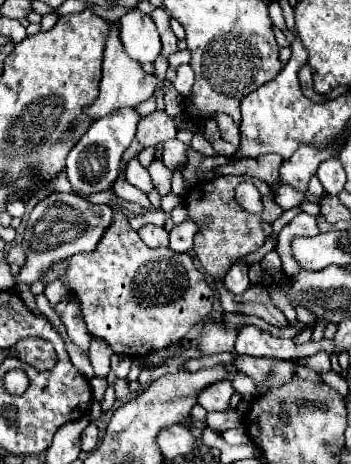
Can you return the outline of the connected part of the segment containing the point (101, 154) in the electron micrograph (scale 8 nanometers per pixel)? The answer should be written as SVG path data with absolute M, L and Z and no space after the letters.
M126 108L126 110L116 112L114 116L96 120L90 126L90 130L80 138L80 142L70 150L70 154L66 158L66 174L78 196L88 198L94 192L112 188L112 184L118 178L120 158L136 134L138 120L140 120L140 116L136 114L134 108Z

